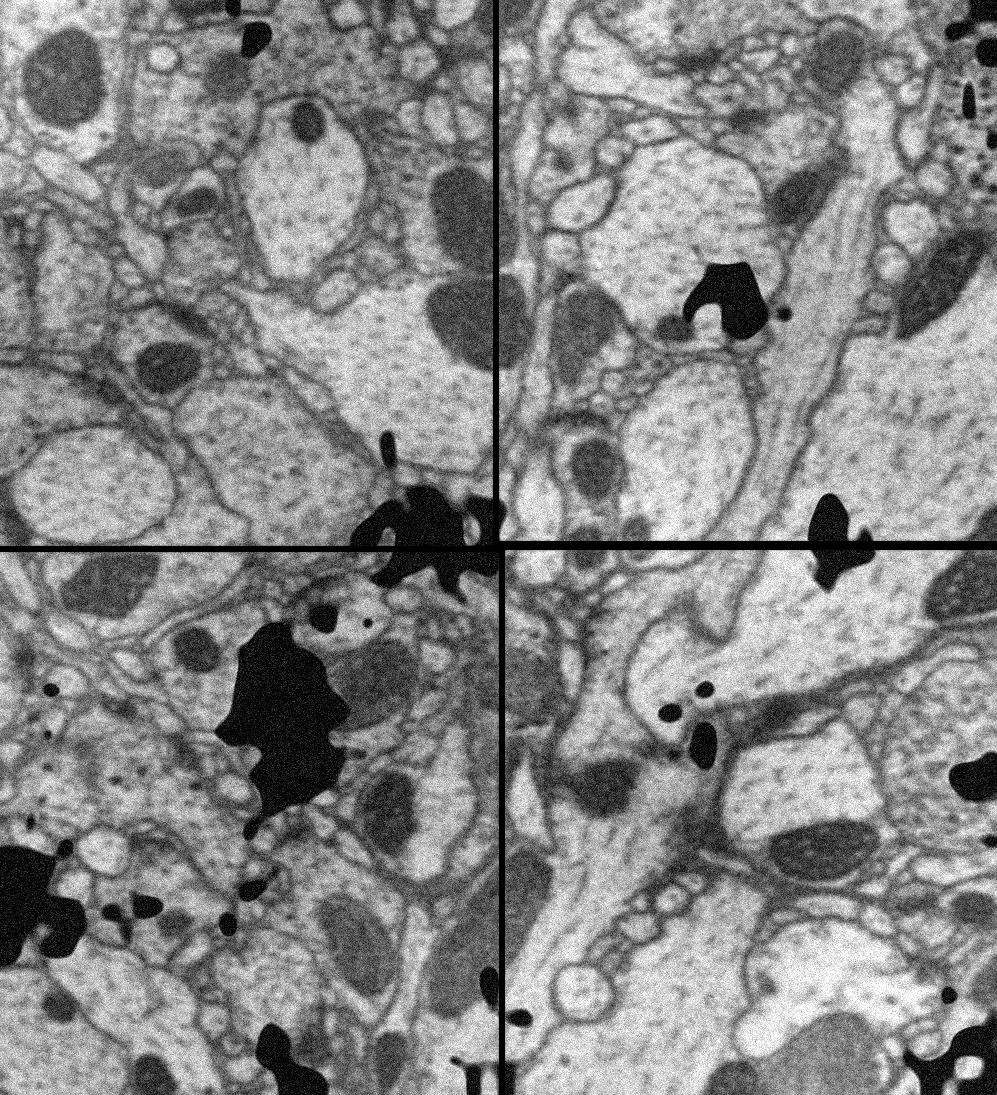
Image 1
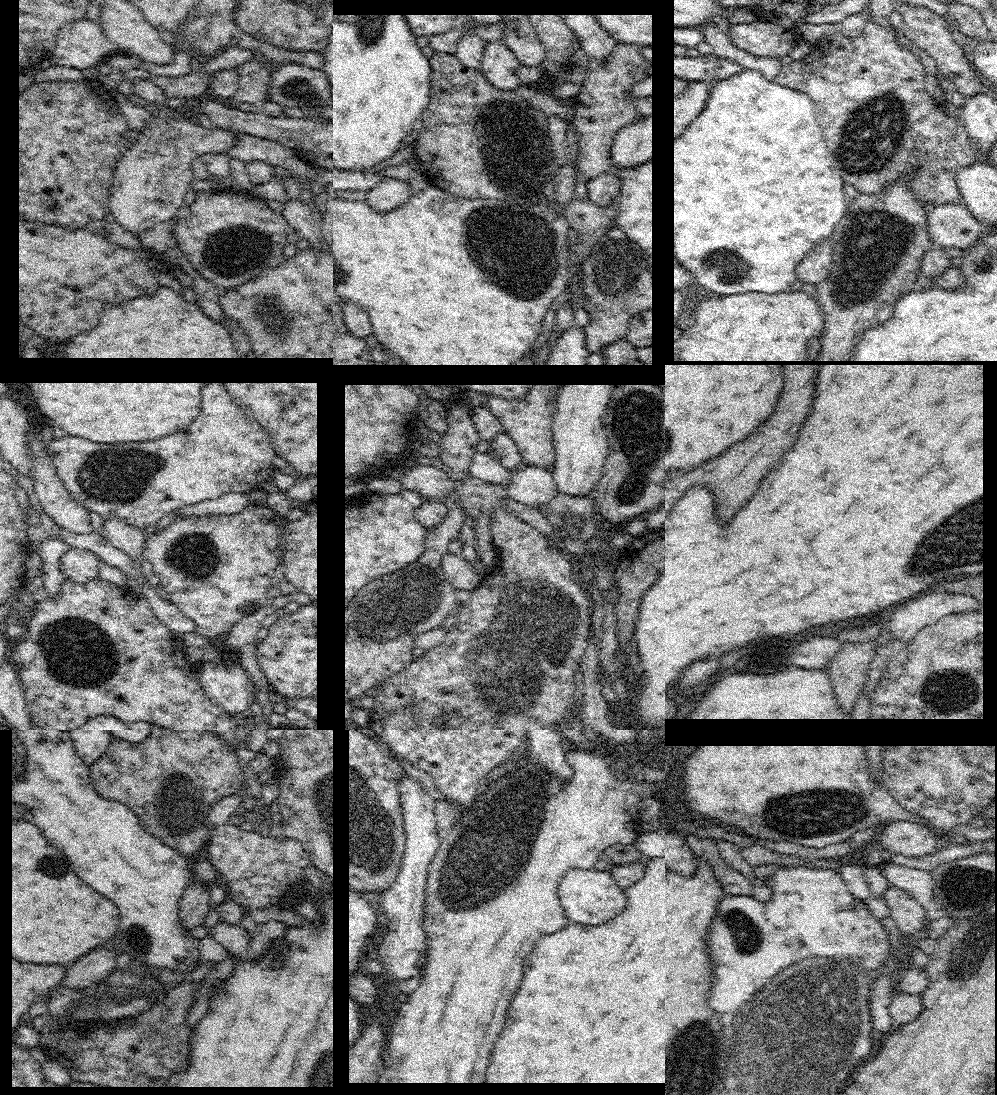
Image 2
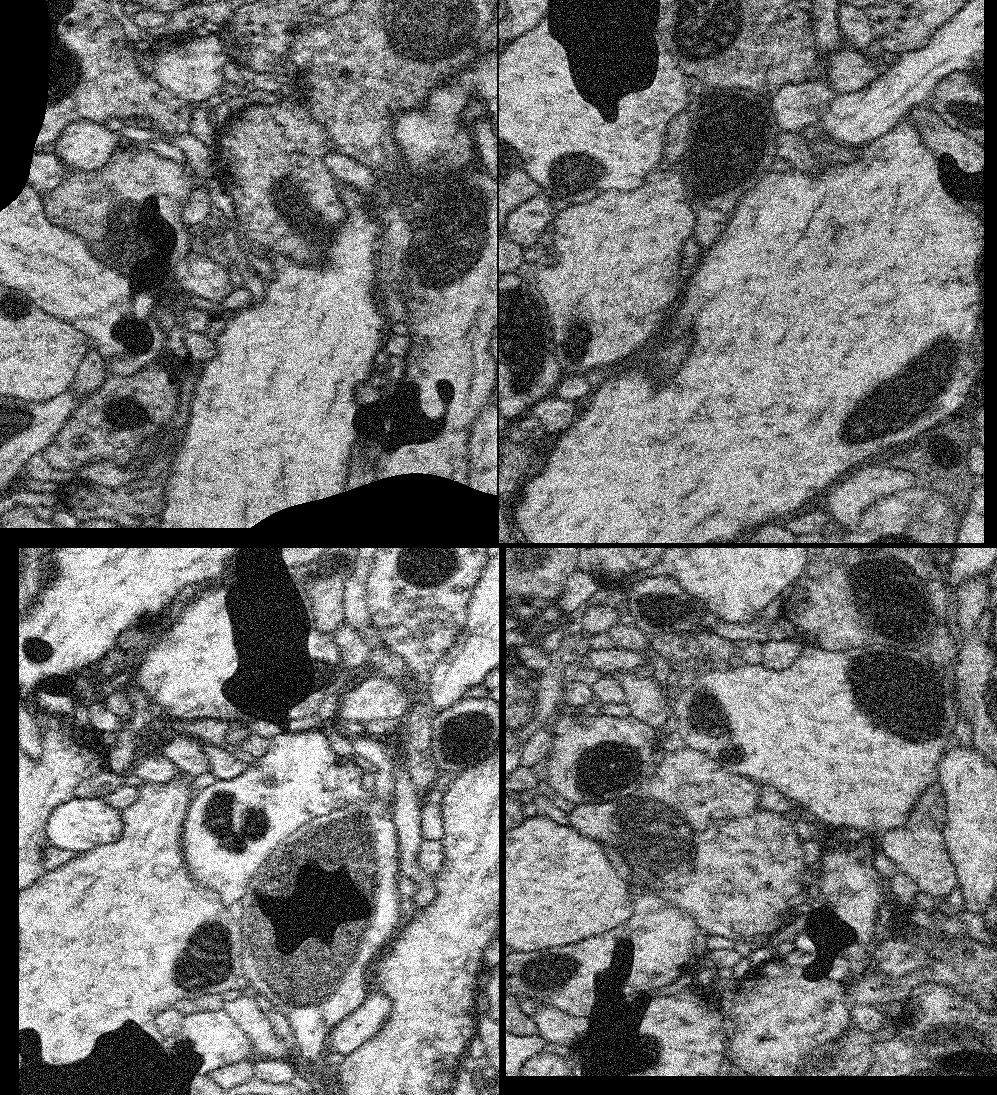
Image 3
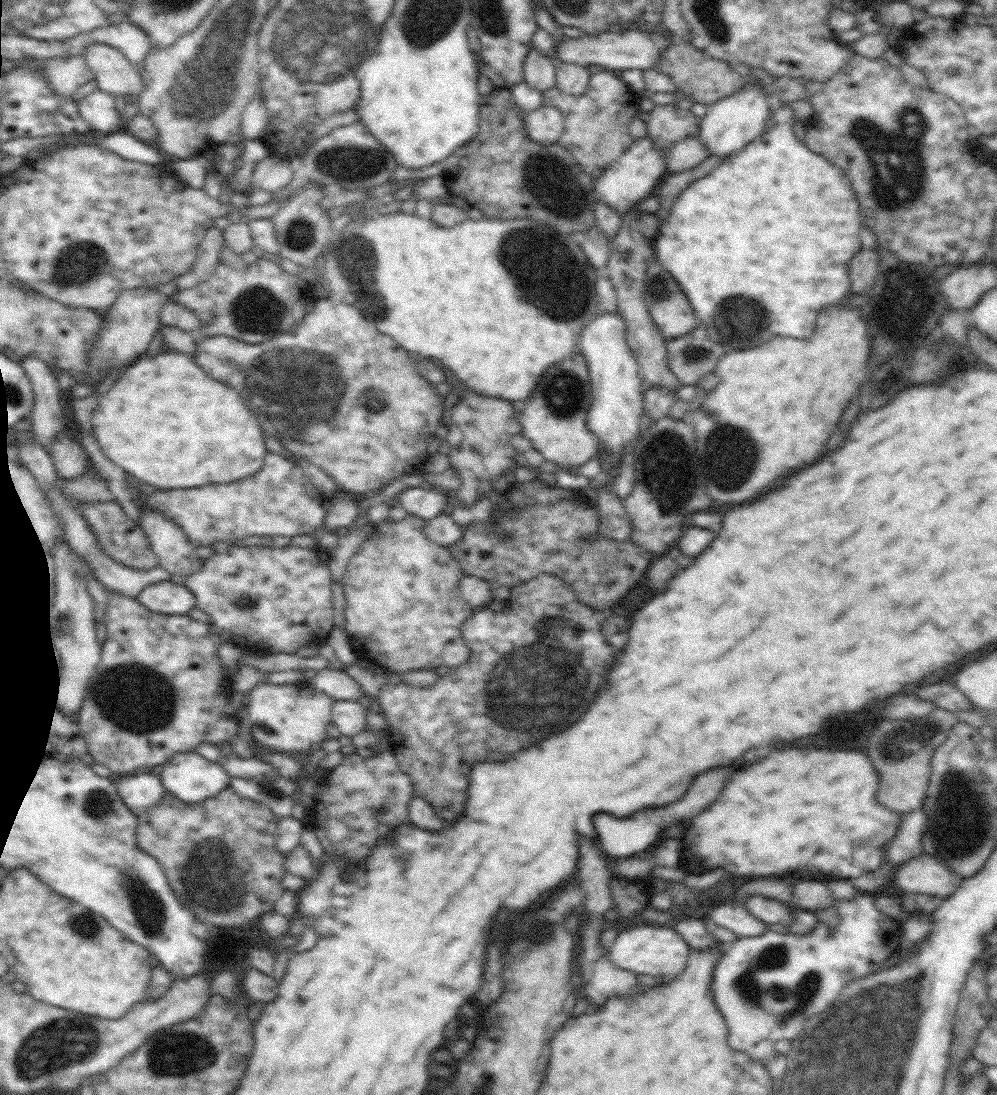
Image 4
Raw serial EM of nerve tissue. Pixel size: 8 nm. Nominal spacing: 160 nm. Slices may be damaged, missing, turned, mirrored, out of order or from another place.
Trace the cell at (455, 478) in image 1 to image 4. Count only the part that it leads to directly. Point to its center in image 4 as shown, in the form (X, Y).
(554, 419)

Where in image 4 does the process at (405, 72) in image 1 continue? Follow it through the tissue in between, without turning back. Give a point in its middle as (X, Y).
(539, 70)

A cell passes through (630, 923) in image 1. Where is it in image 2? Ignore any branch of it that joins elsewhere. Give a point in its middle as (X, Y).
(661, 843)

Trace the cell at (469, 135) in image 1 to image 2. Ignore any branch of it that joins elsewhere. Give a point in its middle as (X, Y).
(521, 37)

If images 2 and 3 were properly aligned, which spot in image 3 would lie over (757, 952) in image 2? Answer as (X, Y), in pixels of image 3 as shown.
(259, 826)

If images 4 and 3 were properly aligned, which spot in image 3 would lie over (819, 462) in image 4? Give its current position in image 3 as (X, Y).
(670, 310)

